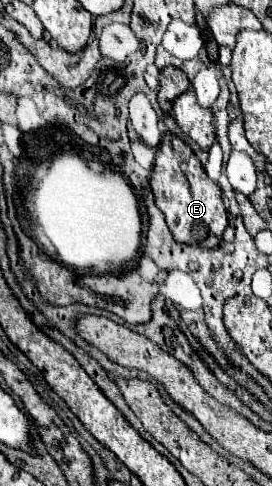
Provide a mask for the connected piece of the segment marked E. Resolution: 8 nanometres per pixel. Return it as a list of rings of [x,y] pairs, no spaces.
[[[164,134],[162,146],[158,146],[156,150],[150,188],[154,192],[154,202],[166,216],[166,224],[176,242],[208,250],[218,248],[222,234],[228,226],[228,212],[222,202],[222,192],[206,176],[192,148],[174,134]]]

